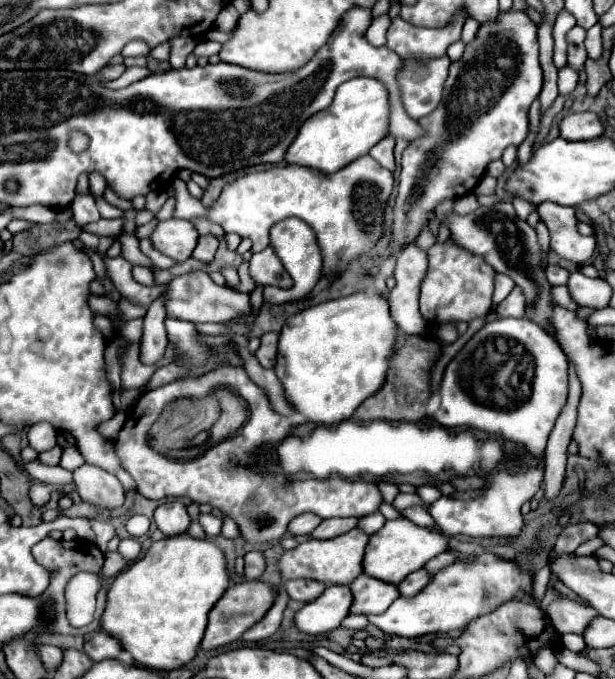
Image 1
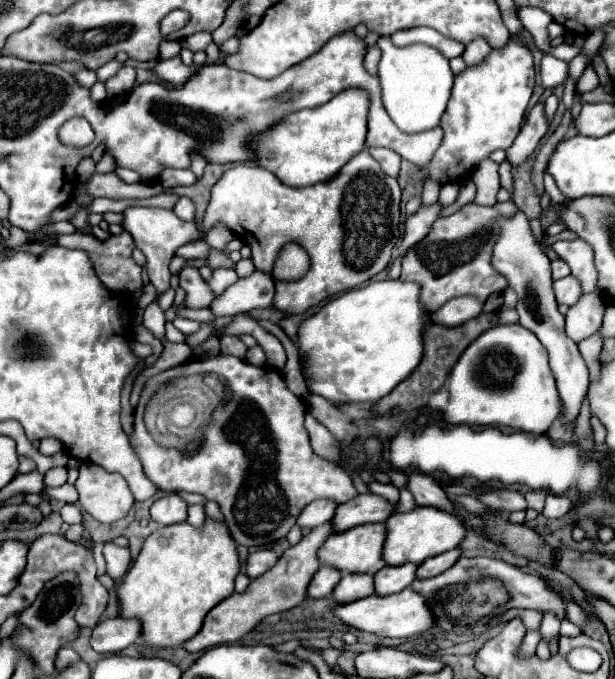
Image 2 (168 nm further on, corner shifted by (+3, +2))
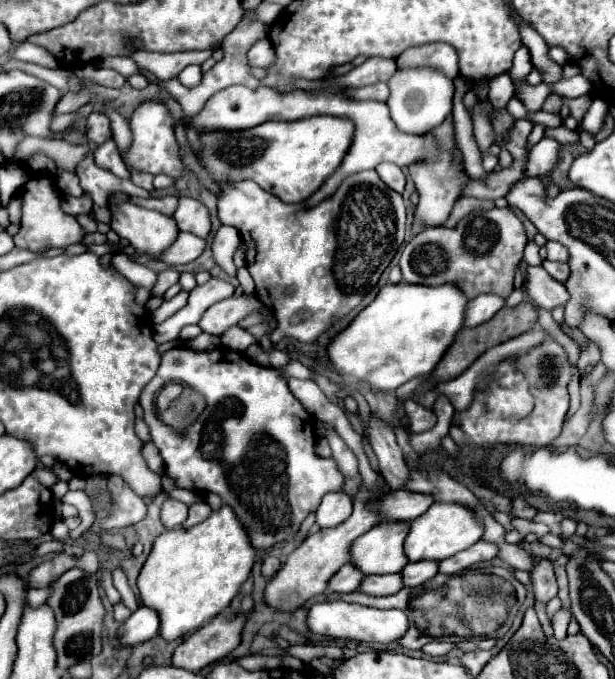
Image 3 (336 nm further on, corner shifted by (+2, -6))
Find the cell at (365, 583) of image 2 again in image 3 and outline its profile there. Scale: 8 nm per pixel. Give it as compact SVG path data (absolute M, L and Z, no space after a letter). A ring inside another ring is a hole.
M385 574L385 576L365 576L359 590L369 596L389 596L403 588L401 574Z

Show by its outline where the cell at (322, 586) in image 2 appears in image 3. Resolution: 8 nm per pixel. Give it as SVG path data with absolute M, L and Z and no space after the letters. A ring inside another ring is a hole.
M345 564L339 568L339 572L329 580L327 590L333 594L349 594L355 592L361 584L363 574L353 566L353 564Z

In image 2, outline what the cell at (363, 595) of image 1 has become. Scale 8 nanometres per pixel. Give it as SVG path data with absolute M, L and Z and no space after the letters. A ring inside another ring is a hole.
M400 564L400 566L386 566L374 576L376 594L388 596L402 592L406 586L410 586L416 580L416 564Z

